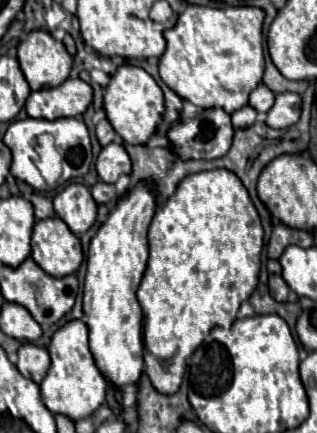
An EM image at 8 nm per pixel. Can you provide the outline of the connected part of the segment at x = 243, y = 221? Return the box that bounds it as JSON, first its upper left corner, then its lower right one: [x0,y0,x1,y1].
[137,168,263,394]

